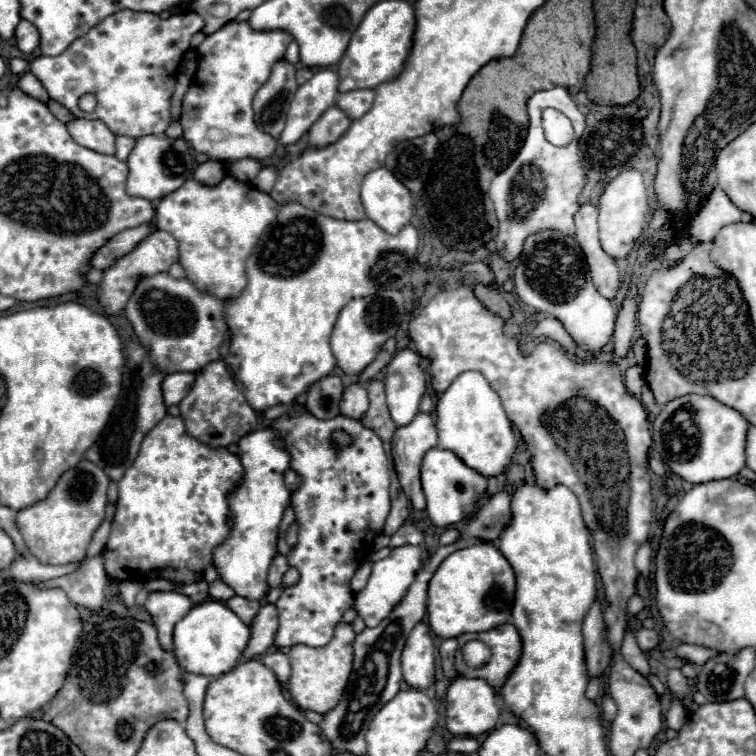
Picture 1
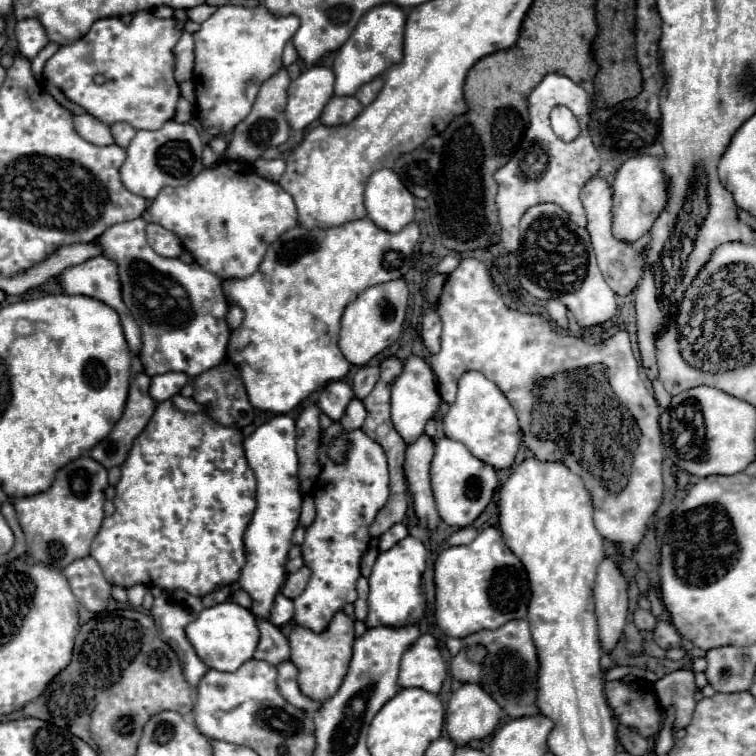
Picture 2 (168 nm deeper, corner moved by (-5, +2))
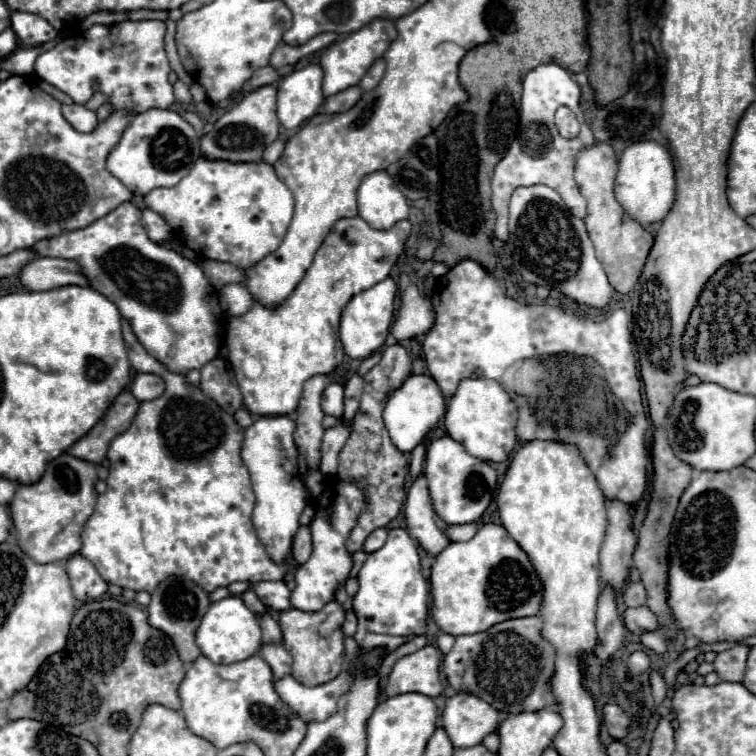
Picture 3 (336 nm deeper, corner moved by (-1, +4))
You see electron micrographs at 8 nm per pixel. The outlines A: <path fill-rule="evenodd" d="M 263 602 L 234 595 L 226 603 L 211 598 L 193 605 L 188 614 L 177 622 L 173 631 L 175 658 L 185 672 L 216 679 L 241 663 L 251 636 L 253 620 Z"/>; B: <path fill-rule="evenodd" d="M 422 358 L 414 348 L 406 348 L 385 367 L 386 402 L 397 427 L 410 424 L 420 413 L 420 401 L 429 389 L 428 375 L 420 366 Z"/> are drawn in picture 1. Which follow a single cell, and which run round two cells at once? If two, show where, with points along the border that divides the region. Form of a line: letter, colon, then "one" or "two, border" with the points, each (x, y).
A: two, border (224, 603), (237, 615), (250, 627)
B: one

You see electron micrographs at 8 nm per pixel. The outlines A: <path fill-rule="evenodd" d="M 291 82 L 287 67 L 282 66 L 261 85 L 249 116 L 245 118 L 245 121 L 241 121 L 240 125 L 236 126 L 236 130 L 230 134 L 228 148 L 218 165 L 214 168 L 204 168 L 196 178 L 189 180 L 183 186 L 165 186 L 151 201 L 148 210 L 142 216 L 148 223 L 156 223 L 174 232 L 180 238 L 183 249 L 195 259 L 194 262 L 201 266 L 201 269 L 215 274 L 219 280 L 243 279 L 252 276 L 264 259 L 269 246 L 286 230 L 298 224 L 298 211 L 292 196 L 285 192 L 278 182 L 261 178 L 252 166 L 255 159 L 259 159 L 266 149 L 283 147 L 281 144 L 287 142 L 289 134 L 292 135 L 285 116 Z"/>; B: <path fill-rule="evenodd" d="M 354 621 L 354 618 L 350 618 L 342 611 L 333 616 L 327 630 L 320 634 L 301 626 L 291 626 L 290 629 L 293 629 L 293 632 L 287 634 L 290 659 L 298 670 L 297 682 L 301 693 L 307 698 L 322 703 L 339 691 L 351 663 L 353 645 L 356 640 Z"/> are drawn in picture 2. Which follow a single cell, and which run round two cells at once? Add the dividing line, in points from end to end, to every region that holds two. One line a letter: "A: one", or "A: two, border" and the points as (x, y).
A: two, border (223, 158), (242, 160), (251, 165)
B: one

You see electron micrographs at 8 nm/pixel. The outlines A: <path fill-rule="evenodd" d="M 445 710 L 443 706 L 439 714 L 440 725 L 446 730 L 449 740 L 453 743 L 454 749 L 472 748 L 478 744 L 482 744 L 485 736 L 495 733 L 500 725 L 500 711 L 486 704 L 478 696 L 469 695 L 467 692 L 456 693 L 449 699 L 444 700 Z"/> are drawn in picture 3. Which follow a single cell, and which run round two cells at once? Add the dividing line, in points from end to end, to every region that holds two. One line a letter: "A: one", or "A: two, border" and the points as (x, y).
A: one

